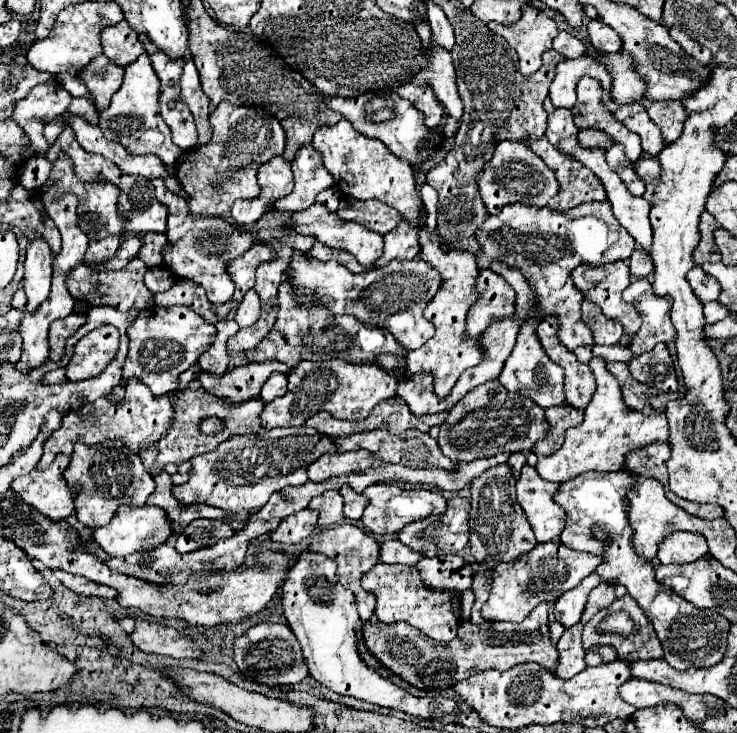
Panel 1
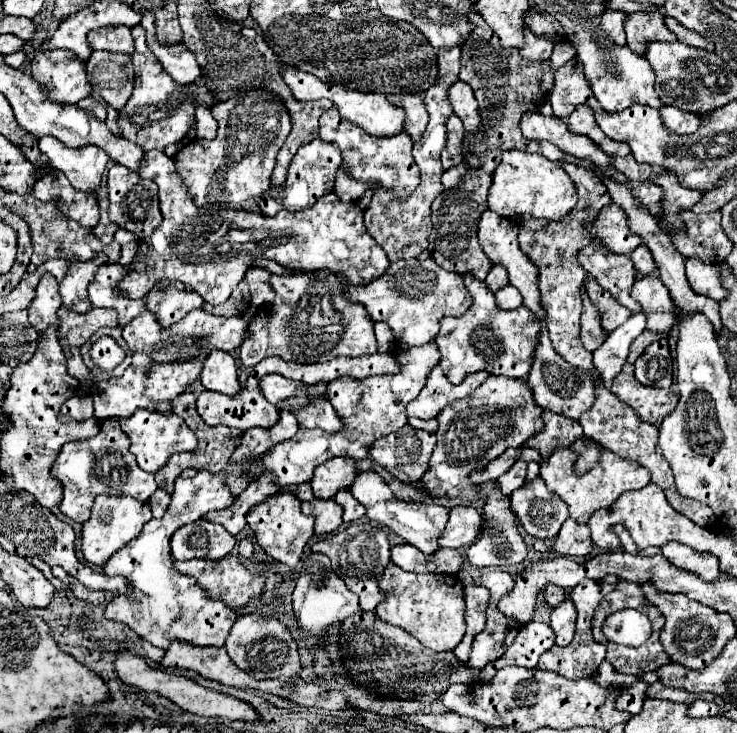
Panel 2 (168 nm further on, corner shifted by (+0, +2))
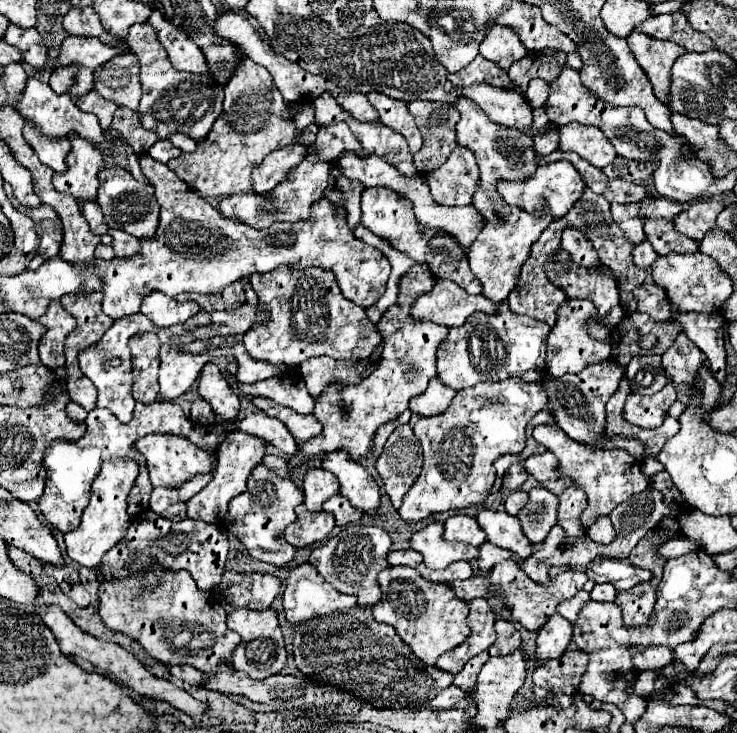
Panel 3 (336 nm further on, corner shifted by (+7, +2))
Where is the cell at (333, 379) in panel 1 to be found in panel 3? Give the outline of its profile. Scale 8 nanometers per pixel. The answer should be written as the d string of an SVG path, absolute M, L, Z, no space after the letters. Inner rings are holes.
M238 431L228 433L226 439L218 447L218 467L216 467L214 479L200 493L196 493L190 501L186 501L188 517L200 519L204 523L220 523L220 519L224 519L228 513L228 503L236 495L246 491L246 481L252 475L252 469L262 461L264 453L266 453L266 441L238 439Z

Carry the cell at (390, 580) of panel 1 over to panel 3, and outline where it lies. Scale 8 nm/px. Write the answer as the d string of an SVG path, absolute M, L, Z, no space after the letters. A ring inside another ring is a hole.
M406 567L398 573L392 573L390 569L384 569L378 575L378 583L382 587L382 601L376 603L372 607L374 619L380 623L388 623L396 629L396 633L402 637L404 643L410 645L410 649L414 651L414 655L418 659L422 659L426 665L436 665L436 659L454 649L456 645L460 645L468 635L470 629L466 625L466 613L468 613L468 605L460 599L456 599L452 587L448 583L432 583L422 579L414 569ZM394 581L402 581L402 593L396 599L390 599L390 591L392 591L392 583ZM404 607L404 609L402 609Z

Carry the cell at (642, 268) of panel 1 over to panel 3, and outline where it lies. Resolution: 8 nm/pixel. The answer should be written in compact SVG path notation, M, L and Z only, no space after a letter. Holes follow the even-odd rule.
M642 241L632 251L632 261L640 269L648 269L656 261L656 257L658 257L658 253L654 253L654 249L652 249L652 245L648 241Z

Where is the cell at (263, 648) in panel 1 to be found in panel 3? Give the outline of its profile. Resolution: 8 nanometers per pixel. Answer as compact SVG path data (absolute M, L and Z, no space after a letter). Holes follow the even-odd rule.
M238 609L228 615L228 627L242 637L238 647L232 651L234 669L244 671L246 675L250 675L250 679L266 679L282 671L282 667L286 665L286 649L284 649L284 637L276 613L272 609L264 609L264 611Z

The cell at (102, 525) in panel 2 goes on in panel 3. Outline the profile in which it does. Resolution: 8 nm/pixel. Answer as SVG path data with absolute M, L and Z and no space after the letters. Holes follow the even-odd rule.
M132 459L122 461L106 461L100 475L96 477L90 493L90 503L86 505L82 513L82 523L64 535L66 541L66 553L72 561L76 561L82 567L98 567L102 557L120 543L120 539L126 535L128 527L132 525L132 517L128 515L126 497L130 493L130 487L138 475L138 463Z

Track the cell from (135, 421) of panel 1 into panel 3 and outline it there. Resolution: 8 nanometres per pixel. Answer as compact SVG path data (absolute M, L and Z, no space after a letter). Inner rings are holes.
M150 433L134 443L134 449L146 457L146 467L150 473L152 485L164 485L164 487L178 487L196 473L208 473L210 471L210 457L206 451L202 451L198 445L190 443L186 437L180 435L158 435Z

